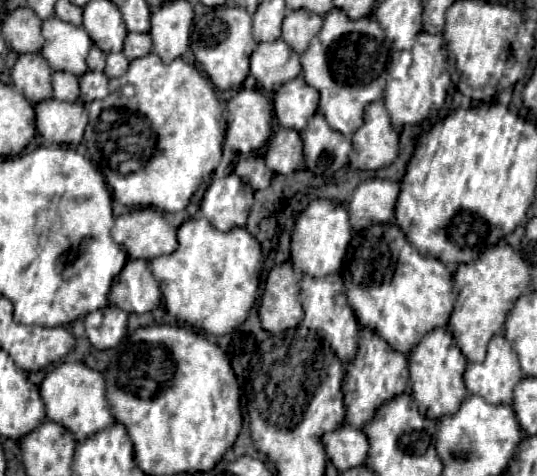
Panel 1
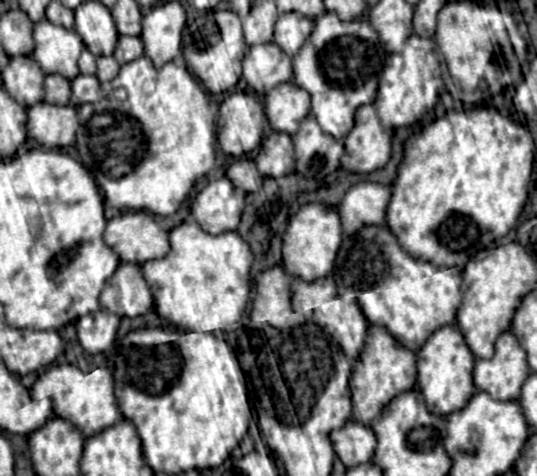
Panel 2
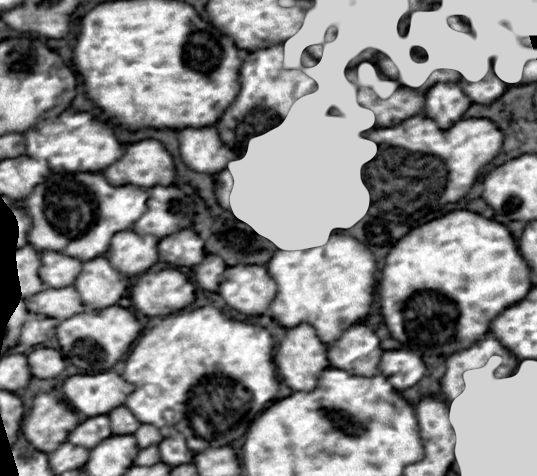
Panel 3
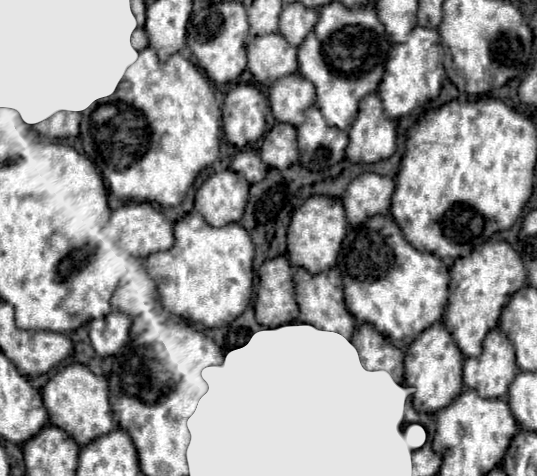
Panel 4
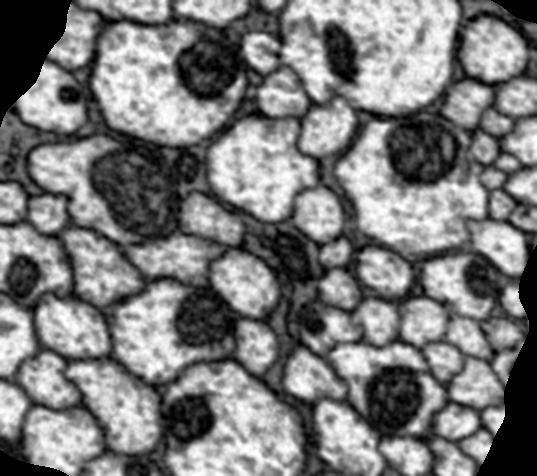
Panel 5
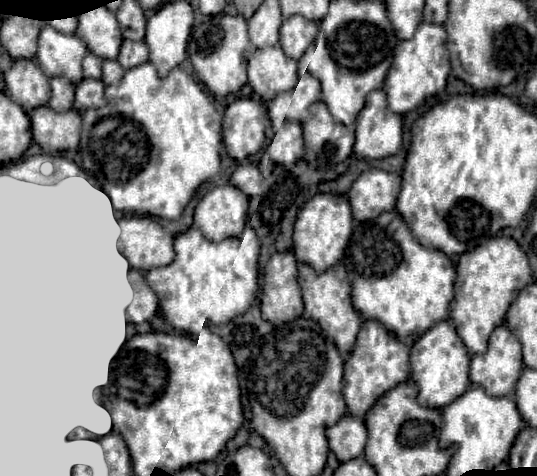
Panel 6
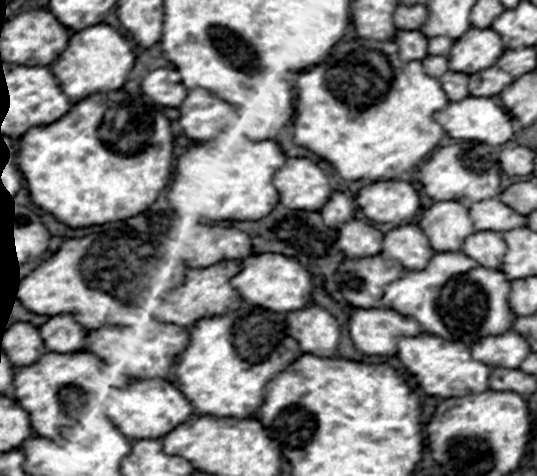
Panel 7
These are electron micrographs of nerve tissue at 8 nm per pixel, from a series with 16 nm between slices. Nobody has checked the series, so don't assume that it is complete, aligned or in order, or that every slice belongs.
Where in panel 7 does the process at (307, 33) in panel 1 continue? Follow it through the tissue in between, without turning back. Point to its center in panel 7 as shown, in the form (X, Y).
(487, 248)

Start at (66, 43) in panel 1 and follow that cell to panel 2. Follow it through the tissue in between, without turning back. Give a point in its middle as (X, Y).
(58, 49)

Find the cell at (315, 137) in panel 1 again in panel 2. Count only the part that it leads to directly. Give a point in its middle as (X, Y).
(317, 155)

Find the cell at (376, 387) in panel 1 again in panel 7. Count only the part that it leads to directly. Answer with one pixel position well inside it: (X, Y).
(145, 346)

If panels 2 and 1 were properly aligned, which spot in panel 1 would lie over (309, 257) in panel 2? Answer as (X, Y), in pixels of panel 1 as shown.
(317, 254)

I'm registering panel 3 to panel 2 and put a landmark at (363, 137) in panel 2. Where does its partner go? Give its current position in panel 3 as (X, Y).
(139, 170)

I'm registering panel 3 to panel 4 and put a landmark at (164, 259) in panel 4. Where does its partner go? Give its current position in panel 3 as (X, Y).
(323, 327)

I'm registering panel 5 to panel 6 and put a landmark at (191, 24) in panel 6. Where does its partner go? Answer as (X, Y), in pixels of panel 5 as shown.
(501, 271)

